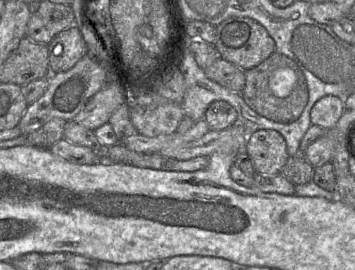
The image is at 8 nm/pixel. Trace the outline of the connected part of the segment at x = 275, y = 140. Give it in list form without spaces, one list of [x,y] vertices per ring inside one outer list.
[[[275,130],[249,132],[244,151],[248,154],[257,174],[278,175],[289,155],[283,136]]]

